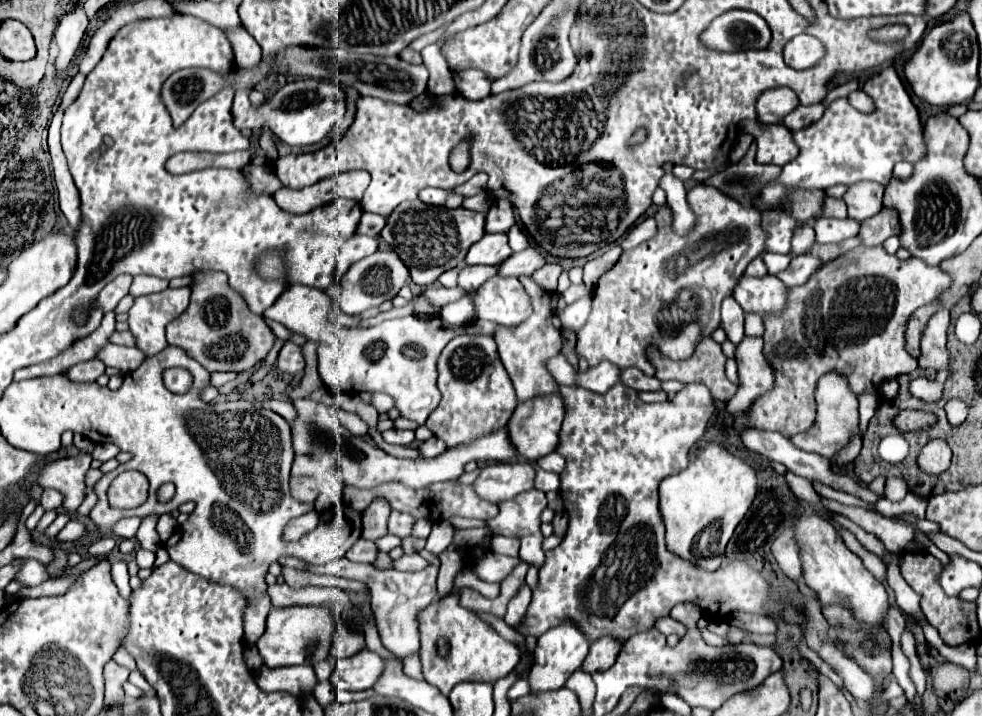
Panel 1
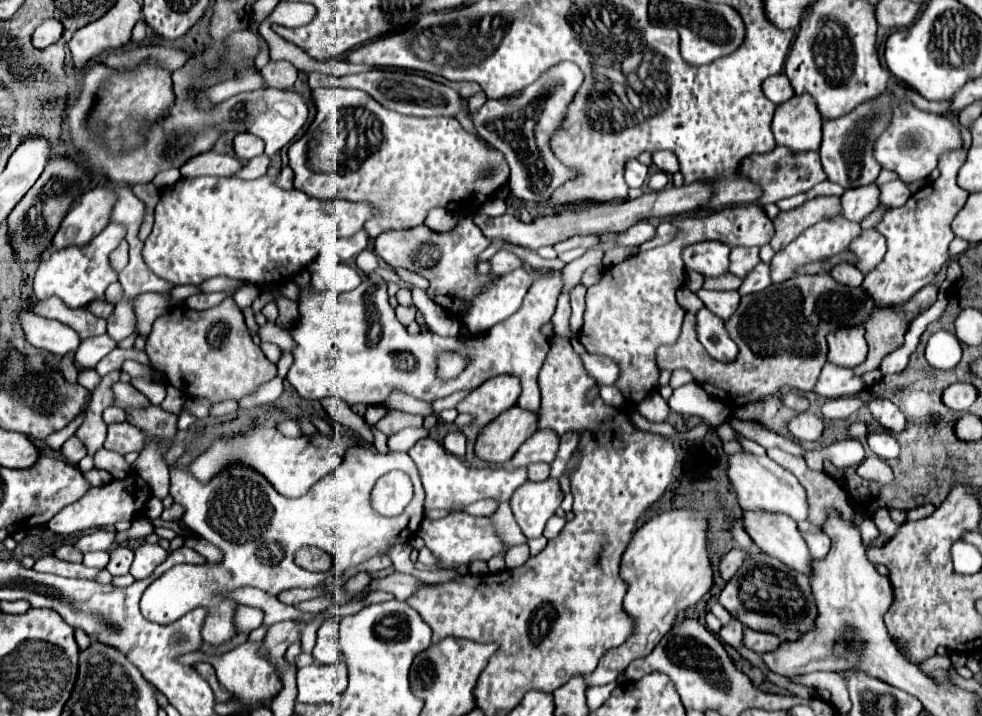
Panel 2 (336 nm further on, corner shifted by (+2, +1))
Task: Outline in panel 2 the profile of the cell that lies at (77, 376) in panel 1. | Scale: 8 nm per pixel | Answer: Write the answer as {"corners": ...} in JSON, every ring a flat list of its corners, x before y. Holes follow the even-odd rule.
{"corners":[[99,335,99,337,91,337,81,341,77,353,75,353,75,361,83,367,95,367,111,349,115,347,115,341,109,335]]}

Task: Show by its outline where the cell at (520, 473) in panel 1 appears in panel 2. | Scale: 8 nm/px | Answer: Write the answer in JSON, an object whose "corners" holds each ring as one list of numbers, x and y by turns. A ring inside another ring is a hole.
{"corners":[[539,429,519,447,519,451,513,455,509,465,519,469,541,461,553,463,557,451,559,451,559,437,549,429]]}

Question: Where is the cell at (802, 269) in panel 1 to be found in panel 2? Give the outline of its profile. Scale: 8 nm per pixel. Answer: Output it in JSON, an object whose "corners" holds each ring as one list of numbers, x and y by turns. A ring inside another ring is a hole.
{"corners":[[759,263,743,281,743,285,739,287,741,295,749,295,749,293,757,293,763,291,771,285,771,269,767,263]]}

